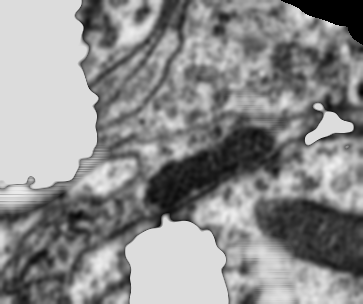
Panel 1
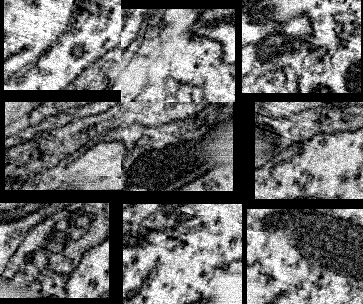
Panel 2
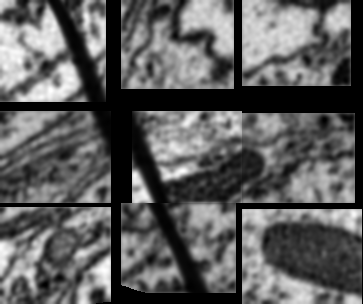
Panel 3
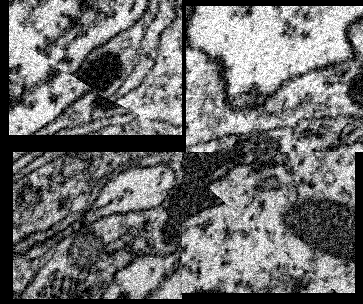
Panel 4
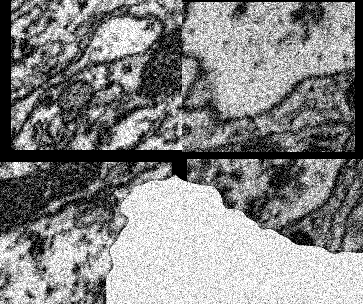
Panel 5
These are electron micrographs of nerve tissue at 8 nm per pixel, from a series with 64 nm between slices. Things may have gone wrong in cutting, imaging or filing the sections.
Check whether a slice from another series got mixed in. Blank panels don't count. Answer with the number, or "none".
none

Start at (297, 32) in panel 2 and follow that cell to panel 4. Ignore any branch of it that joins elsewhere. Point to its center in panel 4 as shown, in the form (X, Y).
(274, 22)

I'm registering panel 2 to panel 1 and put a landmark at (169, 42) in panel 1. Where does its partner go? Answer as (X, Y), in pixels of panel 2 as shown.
(150, 48)

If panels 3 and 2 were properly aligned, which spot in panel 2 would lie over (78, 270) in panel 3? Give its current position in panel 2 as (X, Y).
(77, 267)

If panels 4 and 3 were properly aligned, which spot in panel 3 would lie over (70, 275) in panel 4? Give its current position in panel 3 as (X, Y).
(46, 273)

